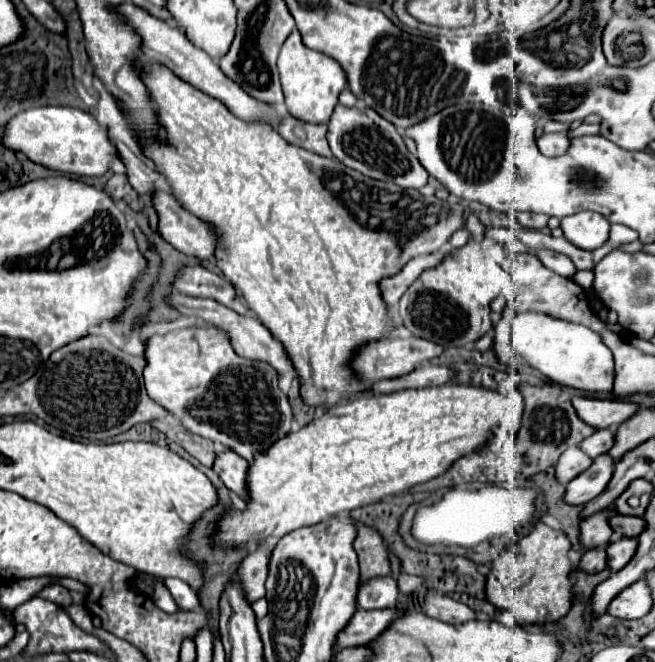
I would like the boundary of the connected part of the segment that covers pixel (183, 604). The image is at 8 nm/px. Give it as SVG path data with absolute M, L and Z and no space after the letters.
M165 578L165 586L169 588L169 592L181 612L191 612L191 610L201 608L197 592L187 582L183 582L179 578Z

